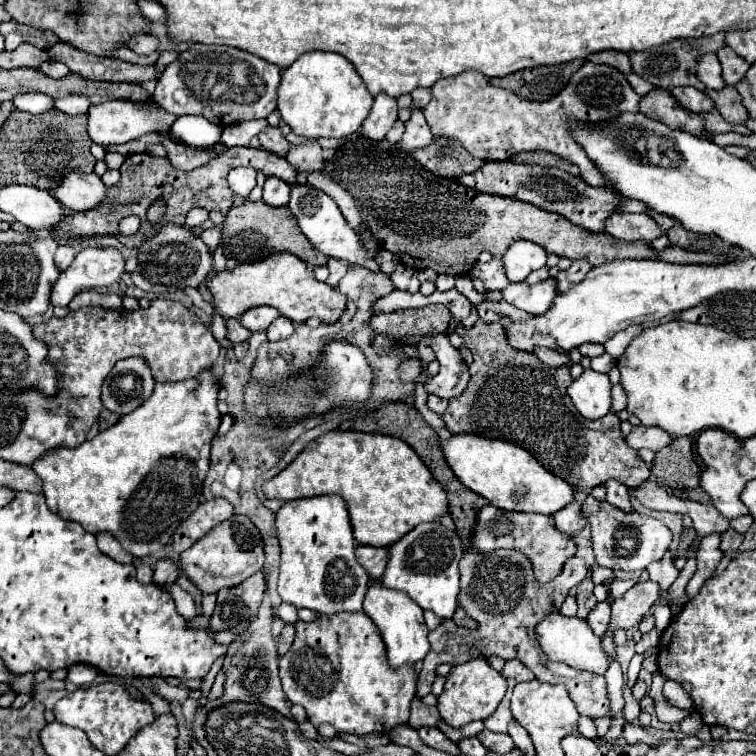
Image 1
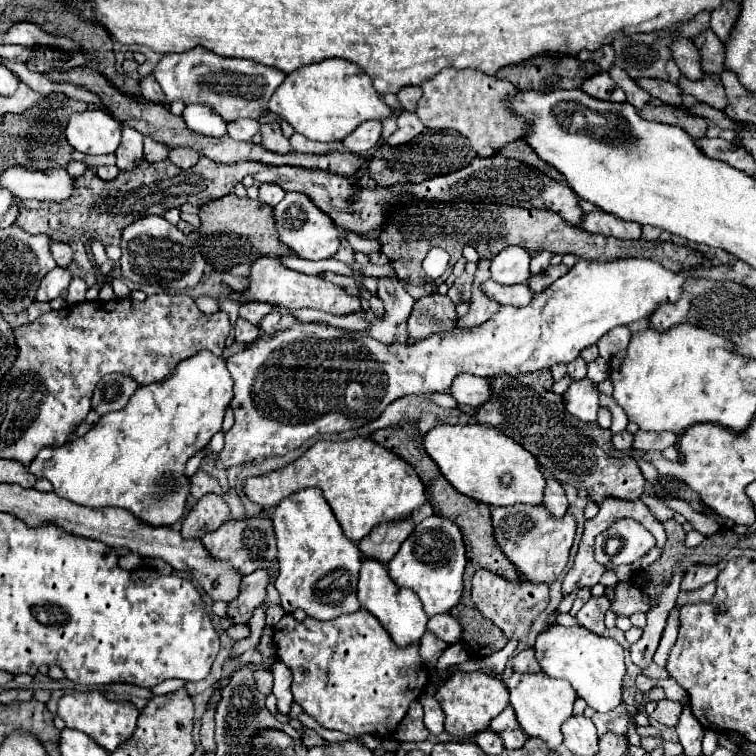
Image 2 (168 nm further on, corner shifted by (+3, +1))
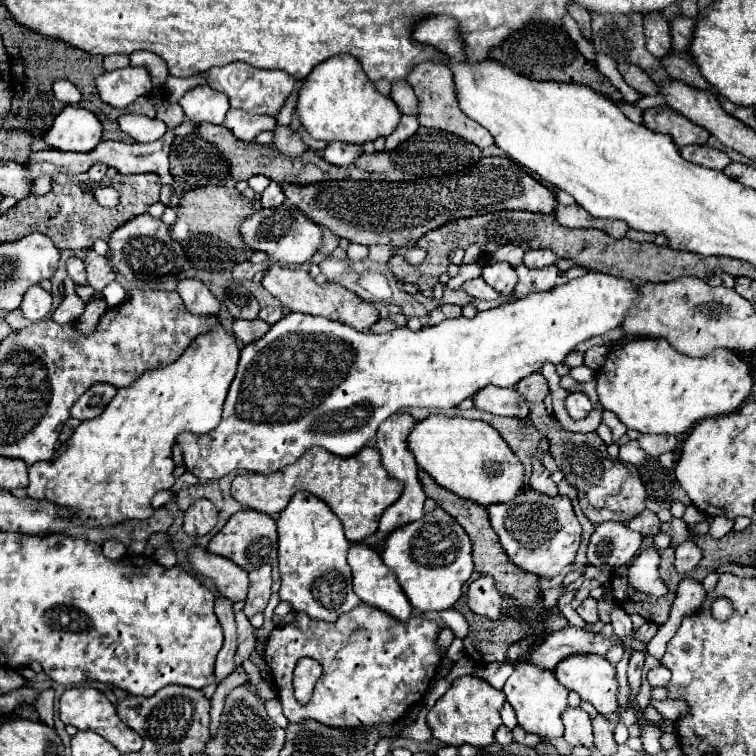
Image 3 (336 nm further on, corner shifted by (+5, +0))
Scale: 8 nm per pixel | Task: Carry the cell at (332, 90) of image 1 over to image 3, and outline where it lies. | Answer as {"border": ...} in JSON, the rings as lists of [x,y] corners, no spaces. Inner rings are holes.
{"border":[[[348,53],[344,55],[334,55],[326,61],[322,61],[320,65],[316,65],[312,69],[312,73],[306,77],[302,89],[300,89],[300,95],[298,95],[298,105],[296,105],[296,111],[302,119],[302,127],[314,137],[314,139],[322,139],[326,143],[330,141],[344,141],[344,143],[352,143],[352,145],[366,145],[378,137],[388,137],[396,125],[400,123],[400,109],[396,107],[396,103],[378,93],[374,83],[366,77],[366,73],[362,71],[362,65],[350,57]]]}

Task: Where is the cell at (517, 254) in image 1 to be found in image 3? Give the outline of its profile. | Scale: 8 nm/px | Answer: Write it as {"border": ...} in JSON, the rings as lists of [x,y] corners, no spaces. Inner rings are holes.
{"border":[[[492,263],[484,267],[482,279],[500,295],[510,295],[516,285],[516,271],[508,263]]]}

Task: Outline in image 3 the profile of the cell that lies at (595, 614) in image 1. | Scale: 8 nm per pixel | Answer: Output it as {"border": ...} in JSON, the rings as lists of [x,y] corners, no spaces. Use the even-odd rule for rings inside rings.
{"border":[[[588,597],[586,601],[582,601],[582,605],[578,607],[578,615],[586,621],[586,623],[596,623],[598,621],[598,611],[596,611],[596,599]]]}

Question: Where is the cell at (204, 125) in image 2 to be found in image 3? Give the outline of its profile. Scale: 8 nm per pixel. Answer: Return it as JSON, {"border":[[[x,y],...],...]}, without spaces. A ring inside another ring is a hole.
{"border":[[[208,85],[188,89],[178,103],[184,109],[184,115],[196,123],[222,125],[224,115],[230,109],[228,97]]]}

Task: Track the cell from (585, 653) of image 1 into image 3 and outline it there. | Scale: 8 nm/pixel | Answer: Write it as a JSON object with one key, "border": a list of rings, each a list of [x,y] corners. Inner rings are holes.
{"border":[[[572,655],[564,661],[560,661],[554,673],[556,673],[558,681],[562,681],[570,691],[576,691],[580,695],[580,699],[590,701],[598,709],[598,713],[608,715],[608,713],[618,711],[616,669],[604,657],[598,657],[598,655]]]}

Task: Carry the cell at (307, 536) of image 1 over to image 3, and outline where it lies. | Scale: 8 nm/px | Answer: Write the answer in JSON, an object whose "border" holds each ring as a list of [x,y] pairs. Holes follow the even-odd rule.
{"border":[[[296,493],[288,507],[278,515],[280,599],[288,601],[294,611],[304,611],[312,619],[328,623],[354,609],[360,603],[360,597],[352,589],[350,565],[346,563],[348,549],[350,543],[332,509],[312,493]]]}

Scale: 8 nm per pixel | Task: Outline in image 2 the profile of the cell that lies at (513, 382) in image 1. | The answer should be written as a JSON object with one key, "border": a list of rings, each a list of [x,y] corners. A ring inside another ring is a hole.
{"border":[[[538,370],[520,376],[494,376],[490,378],[490,400],[482,408],[466,410],[456,408],[462,416],[468,416],[474,424],[488,424],[522,444],[530,454],[536,456],[540,468],[558,480],[560,484],[570,484],[578,490],[586,490],[590,500],[602,504],[606,496],[638,500],[644,492],[644,476],[638,462],[628,458],[624,452],[612,446],[612,432],[600,428],[596,422],[582,422],[564,406],[560,394],[552,392],[552,372]]]}

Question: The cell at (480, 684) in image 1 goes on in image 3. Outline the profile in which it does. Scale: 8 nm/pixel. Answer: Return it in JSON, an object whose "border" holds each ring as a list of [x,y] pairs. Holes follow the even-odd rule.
{"border":[[[464,675],[454,681],[454,685],[442,695],[440,701],[428,711],[426,723],[432,731],[432,737],[452,745],[460,747],[464,743],[474,747],[486,747],[494,743],[494,733],[502,725],[500,709],[504,705],[504,693],[498,689],[492,689],[486,681],[480,681],[474,675]]]}

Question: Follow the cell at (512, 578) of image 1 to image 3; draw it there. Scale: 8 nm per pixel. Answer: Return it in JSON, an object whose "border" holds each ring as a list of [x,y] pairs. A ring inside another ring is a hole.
{"border":[[[482,575],[470,585],[468,605],[474,613],[484,615],[488,619],[498,619],[502,615],[502,597],[494,587],[492,577]]]}

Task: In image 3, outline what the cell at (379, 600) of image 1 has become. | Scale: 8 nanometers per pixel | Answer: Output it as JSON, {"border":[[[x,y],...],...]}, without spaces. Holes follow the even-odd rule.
{"border":[[[354,543],[348,551],[348,565],[352,567],[354,591],[364,603],[374,605],[374,607],[378,607],[378,609],[382,609],[402,621],[406,621],[412,615],[412,605],[408,605],[408,599],[404,597],[404,591],[400,589],[396,575],[384,565],[378,549],[374,549],[372,545],[366,545],[366,543]]]}

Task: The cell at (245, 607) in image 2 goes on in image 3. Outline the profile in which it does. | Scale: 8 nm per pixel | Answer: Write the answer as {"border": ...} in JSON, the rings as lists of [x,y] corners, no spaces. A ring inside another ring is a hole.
{"border":[[[262,565],[254,571],[250,571],[250,587],[248,587],[248,597],[246,597],[246,605],[244,605],[244,613],[246,617],[252,617],[254,613],[262,613],[270,601],[272,595],[272,567],[270,565]]]}

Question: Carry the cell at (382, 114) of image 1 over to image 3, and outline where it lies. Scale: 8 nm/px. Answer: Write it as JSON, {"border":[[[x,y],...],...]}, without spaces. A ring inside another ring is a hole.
{"border":[[[328,143],[328,147],[322,153],[322,159],[332,165],[350,165],[356,155],[364,153],[364,147],[360,145],[344,145],[344,143]]]}

